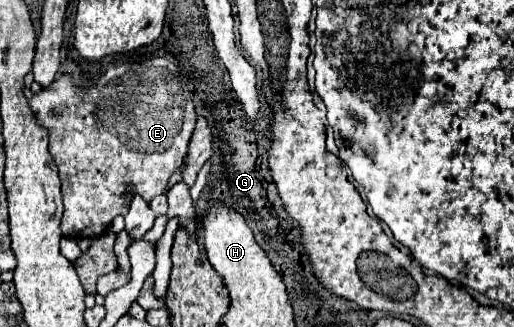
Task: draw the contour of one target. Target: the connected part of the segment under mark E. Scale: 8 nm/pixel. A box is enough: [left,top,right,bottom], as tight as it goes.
[28,57,196,239]

